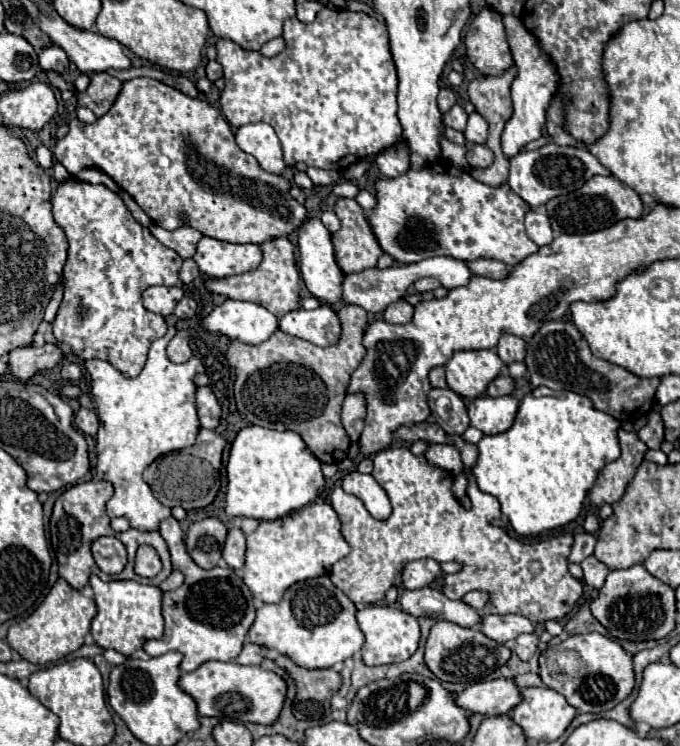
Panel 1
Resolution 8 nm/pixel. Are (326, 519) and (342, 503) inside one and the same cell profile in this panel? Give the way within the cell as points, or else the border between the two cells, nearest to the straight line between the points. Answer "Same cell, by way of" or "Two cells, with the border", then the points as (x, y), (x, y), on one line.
Two cells, with the border (328, 500), (339, 517), (341, 534), (351, 547), (350, 554), (335, 562), (328, 574)

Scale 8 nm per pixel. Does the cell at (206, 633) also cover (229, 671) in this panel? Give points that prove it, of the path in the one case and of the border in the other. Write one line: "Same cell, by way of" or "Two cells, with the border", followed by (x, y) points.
Two cells, with the border (182, 673), (193, 672), (193, 670), (197, 670), (197, 668), (199, 668), (201, 664), (204, 664), (209, 660), (220, 660), (223, 662), (236, 661)

